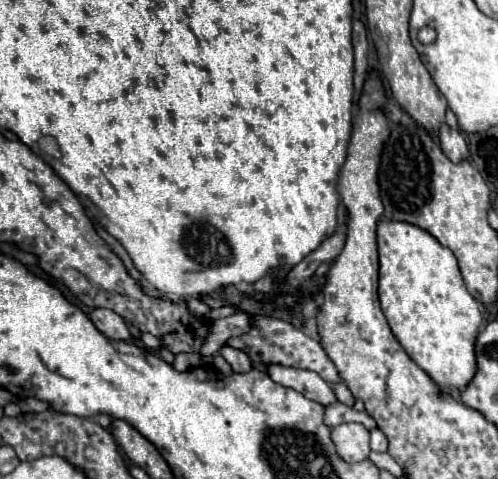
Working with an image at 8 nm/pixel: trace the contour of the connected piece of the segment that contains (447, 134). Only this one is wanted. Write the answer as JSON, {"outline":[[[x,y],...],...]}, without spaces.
{"outline":[[[442,124],[438,130],[438,140],[440,140],[440,148],[442,152],[452,160],[452,162],[460,162],[468,158],[468,148],[466,148],[466,140],[458,130],[452,130],[448,124]]]}

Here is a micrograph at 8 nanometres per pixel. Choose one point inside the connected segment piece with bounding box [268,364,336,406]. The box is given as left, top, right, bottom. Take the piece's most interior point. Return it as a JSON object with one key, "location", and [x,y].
{"location":[308,383]}

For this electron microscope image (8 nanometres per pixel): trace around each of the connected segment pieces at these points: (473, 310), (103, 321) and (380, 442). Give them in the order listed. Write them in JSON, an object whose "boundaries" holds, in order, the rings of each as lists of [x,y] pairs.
{"boundaries":[[[[378,220],[378,254],[380,254],[378,296],[380,296],[382,312],[392,328],[392,334],[406,350],[406,354],[438,386],[442,386],[442,392],[448,392],[446,386],[454,386],[456,390],[466,388],[466,384],[474,378],[476,372],[474,340],[482,324],[482,314],[478,302],[470,296],[470,292],[464,286],[456,256],[426,230],[414,224],[394,222],[394,220]]],[[[94,308],[90,312],[90,320],[94,322],[94,326],[112,340],[128,340],[130,332],[126,322],[122,320],[122,316],[118,316],[114,310],[108,308]]],[[[374,428],[372,432],[372,450],[374,452],[386,452],[386,448],[388,448],[388,440],[386,440],[386,436],[382,434],[382,430],[378,430],[378,428]]]]}

